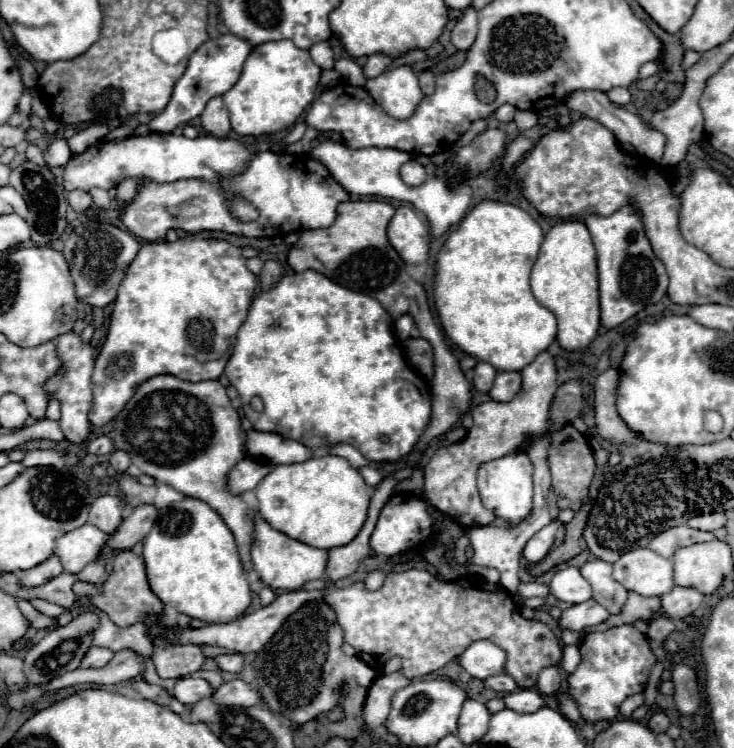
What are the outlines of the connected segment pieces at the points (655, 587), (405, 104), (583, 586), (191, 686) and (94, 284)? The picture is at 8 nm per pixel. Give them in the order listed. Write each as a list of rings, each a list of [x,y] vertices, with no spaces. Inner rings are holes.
[[[651,548],[621,554],[613,564],[613,578],[627,590],[643,596],[663,596],[675,586],[673,562],[655,554]]]
[[[397,66],[369,78],[365,90],[395,118],[409,118],[423,98],[417,76],[411,66]]]
[[[567,566],[549,582],[549,594],[567,604],[581,604],[591,598],[589,582],[579,574],[579,568]]]
[[[185,676],[185,678],[179,678],[175,688],[173,688],[173,696],[183,702],[183,704],[195,704],[199,702],[201,698],[207,698],[211,696],[211,684],[203,678],[191,678],[191,676]]]
[[[87,222],[77,226],[63,246],[63,256],[75,280],[77,298],[81,302],[87,302],[89,306],[97,308],[109,306],[117,298],[117,290],[121,280],[125,278],[125,270],[133,262],[137,252],[139,252],[139,240],[127,230],[101,222]]]

